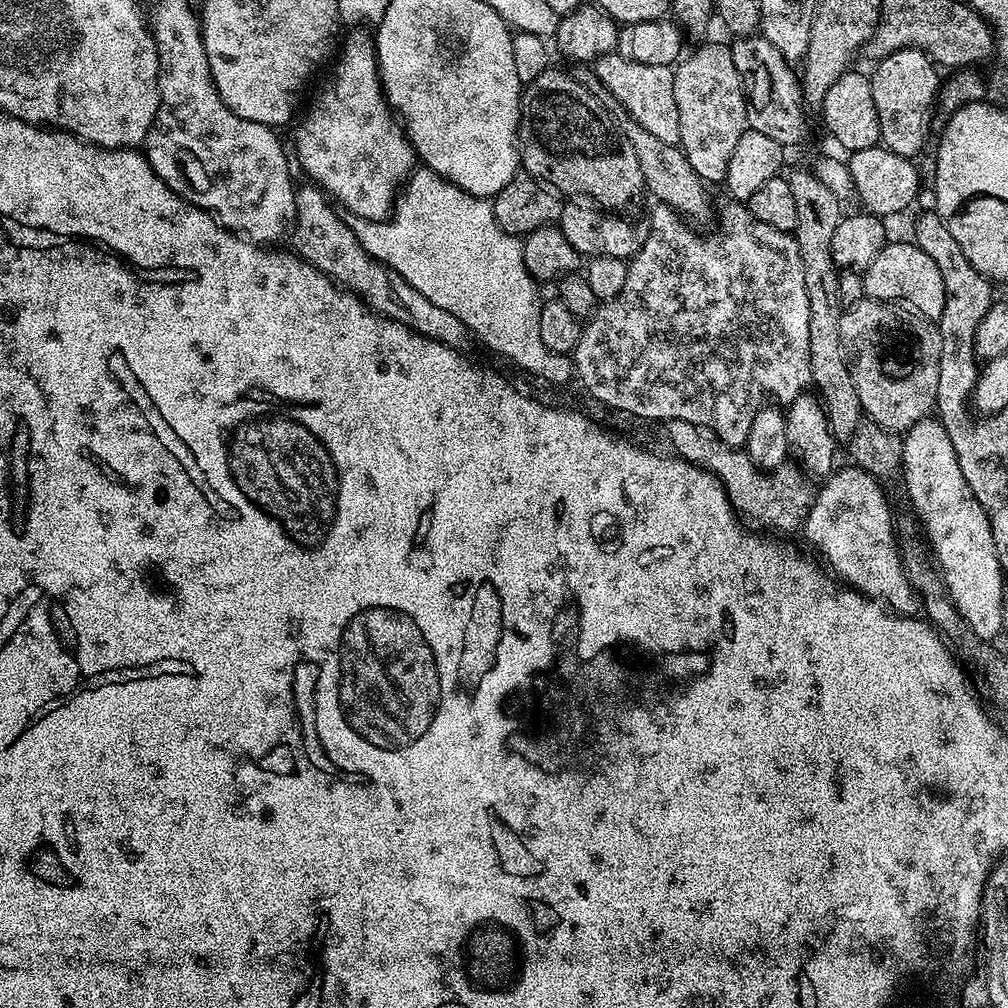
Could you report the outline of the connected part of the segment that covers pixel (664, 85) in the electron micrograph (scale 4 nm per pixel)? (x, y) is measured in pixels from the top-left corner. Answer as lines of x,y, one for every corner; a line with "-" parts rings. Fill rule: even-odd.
619,54
602,56
595,61
594,71
596,77
626,106
626,110
638,123
654,138
661,142
679,145
680,142
680,119
678,118
678,102
674,102
674,78
673,69
669,66
646,66
642,62
625,60

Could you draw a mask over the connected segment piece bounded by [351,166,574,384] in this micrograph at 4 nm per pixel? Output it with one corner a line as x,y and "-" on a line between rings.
420,166
397,195
392,215
386,220
351,221
358,242
378,262
397,272
422,298
430,298
434,306
442,306
464,323
473,337
477,336
488,348
500,356
513,360
532,376
541,376
552,384
564,384
574,376
574,360
571,355
557,354
542,346
542,334
538,327
542,297
538,282
526,270
524,246
519,236
512,236
498,226
492,209
492,200
470,194
449,180
443,180
434,170

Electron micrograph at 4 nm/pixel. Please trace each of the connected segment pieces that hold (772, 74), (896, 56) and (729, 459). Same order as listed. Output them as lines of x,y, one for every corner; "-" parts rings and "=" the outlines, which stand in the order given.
762,34
742,36
731,41
734,66
746,78
744,99
748,102
748,128
774,138
782,146
800,144
808,136
808,116
801,77
793,65
=
903,48
885,56
875,67
870,72
870,79
874,110
878,110
880,144
894,154
916,158
928,140
928,127
934,124
934,105
942,83
941,73
931,56
916,48
=
681,420
675,421
671,428
671,451
681,460
689,460
694,466
714,473
723,482
732,507
745,521
753,520
757,524
753,525
760,530
773,528
776,534
788,534
784,532
792,532
795,528
797,531
803,525
804,517
816,500
817,489
814,484
812,488
813,481
799,467
791,468
791,463
785,462
769,474
756,466
747,451
722,442
709,428
698,428

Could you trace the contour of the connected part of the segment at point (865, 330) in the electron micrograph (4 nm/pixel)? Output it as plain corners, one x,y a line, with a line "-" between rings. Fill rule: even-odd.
863,299
858,301
853,308
845,308
840,319
840,329
842,330
842,346
848,356
850,374
854,378
854,387
858,390
860,406
865,417
871,418
876,424
888,429
893,434
903,434
912,427
918,420
923,420
935,409
936,395
938,394
938,366
942,362
942,334
940,325
935,320
920,315
915,308
909,308
899,302
890,300
870,300

